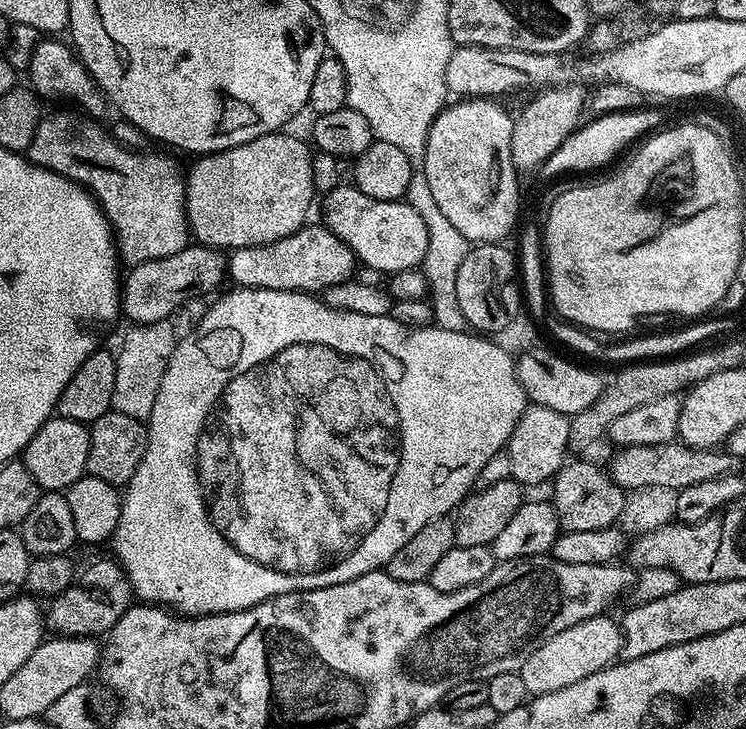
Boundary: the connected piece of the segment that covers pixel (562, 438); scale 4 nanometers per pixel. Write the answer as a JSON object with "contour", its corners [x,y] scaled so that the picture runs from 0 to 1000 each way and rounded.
{"contour":[[[709,553],[678,610],[678,627],[681,626],[681,636],[686,641],[685,657],[698,667],[724,664],[728,658],[739,660],[756,641],[763,624],[760,620],[764,620],[763,572],[748,568],[748,562],[737,562],[737,557]]]}

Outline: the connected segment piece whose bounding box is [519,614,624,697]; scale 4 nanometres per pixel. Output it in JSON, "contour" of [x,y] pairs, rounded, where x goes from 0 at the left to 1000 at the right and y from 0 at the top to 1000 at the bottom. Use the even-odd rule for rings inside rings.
{"contour":[[[811,842],[786,853],[775,853],[775,859],[764,859],[753,864],[753,870],[743,870],[737,881],[727,881],[727,886],[721,886],[721,892],[705,903],[696,919],[705,936],[709,956],[737,952],[743,947],[753,947],[753,941],[780,936],[780,930],[791,930],[791,925],[822,909],[832,898],[836,870],[832,857],[827,852],[824,856],[818,846]]]}

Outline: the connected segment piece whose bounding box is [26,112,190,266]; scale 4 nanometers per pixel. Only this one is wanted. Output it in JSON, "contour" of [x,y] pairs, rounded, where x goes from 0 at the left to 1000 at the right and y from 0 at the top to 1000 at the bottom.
{"contour":[[[75,154],[71,159],[55,158],[51,178],[46,178],[46,195],[35,210],[44,225],[83,239],[90,247],[101,247],[123,265],[129,278],[139,289],[150,314],[153,333],[162,358],[181,365],[197,357],[228,354],[239,343],[252,339],[255,317],[251,288],[247,285],[248,243],[236,232],[231,219],[220,214],[204,214],[197,207],[177,207],[150,192],[143,180],[133,176],[127,163],[117,158],[101,159],[97,154]]]}

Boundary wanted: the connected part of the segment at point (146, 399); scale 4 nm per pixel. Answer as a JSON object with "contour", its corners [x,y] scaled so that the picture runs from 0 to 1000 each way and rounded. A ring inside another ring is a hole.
{"contour":[[[229,438],[206,443],[178,446],[173,449],[161,480],[155,483],[151,564],[173,568],[186,576],[196,576],[205,561],[210,545],[212,529],[216,528],[217,513],[227,499],[228,486],[236,477],[239,454]]]}

